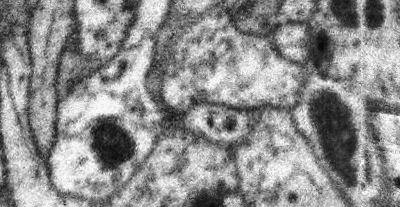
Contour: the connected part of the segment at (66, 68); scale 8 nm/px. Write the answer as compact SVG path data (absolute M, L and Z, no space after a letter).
M74 24L74 33L70 33L68 43L60 55L60 66L56 75L56 90L60 99L70 94L72 86L76 83L74 80L86 78L98 69L98 59L94 55L82 55L76 47L76 42L78 42L78 29Z

